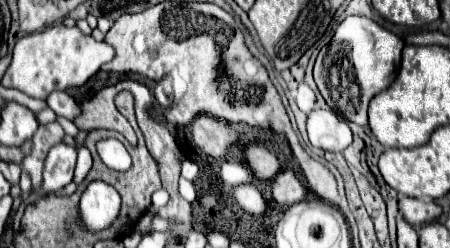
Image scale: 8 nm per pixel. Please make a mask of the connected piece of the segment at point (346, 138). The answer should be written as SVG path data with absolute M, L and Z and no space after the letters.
M316 108L308 114L308 138L314 148L342 152L352 144L352 130L334 110Z

